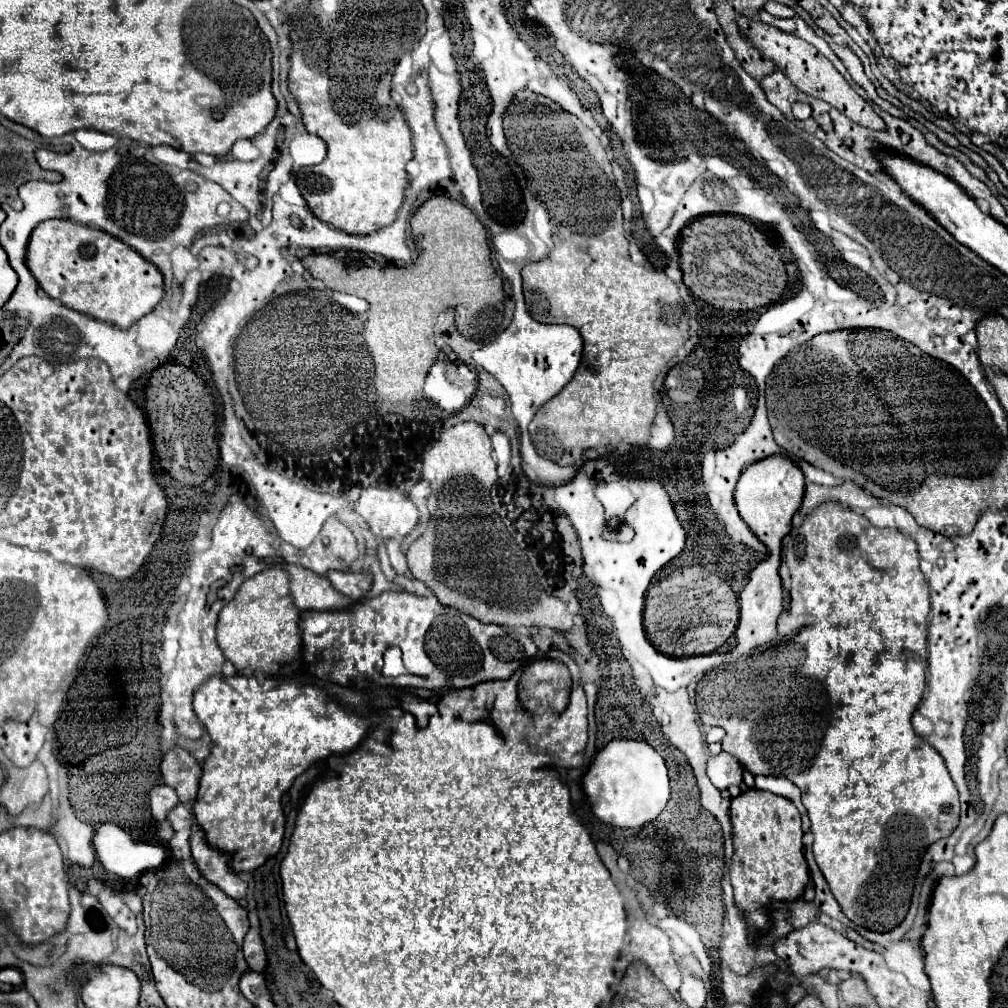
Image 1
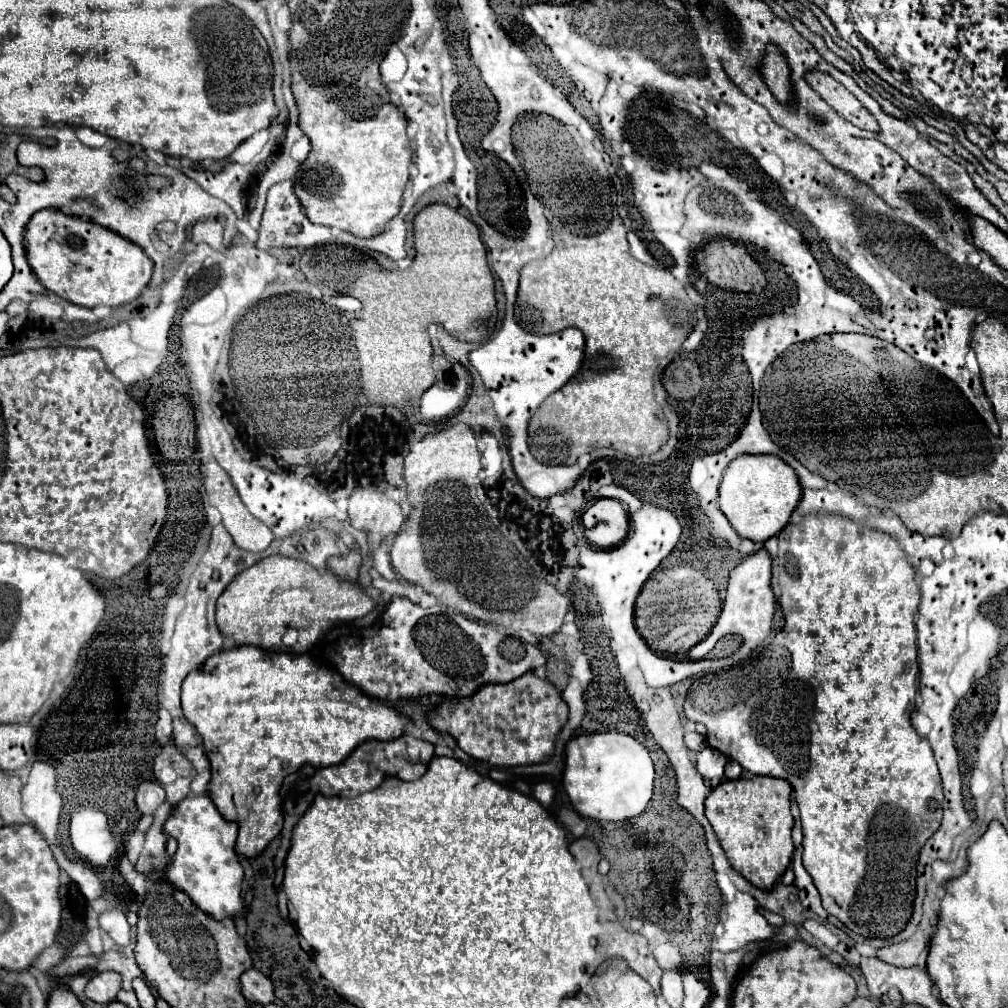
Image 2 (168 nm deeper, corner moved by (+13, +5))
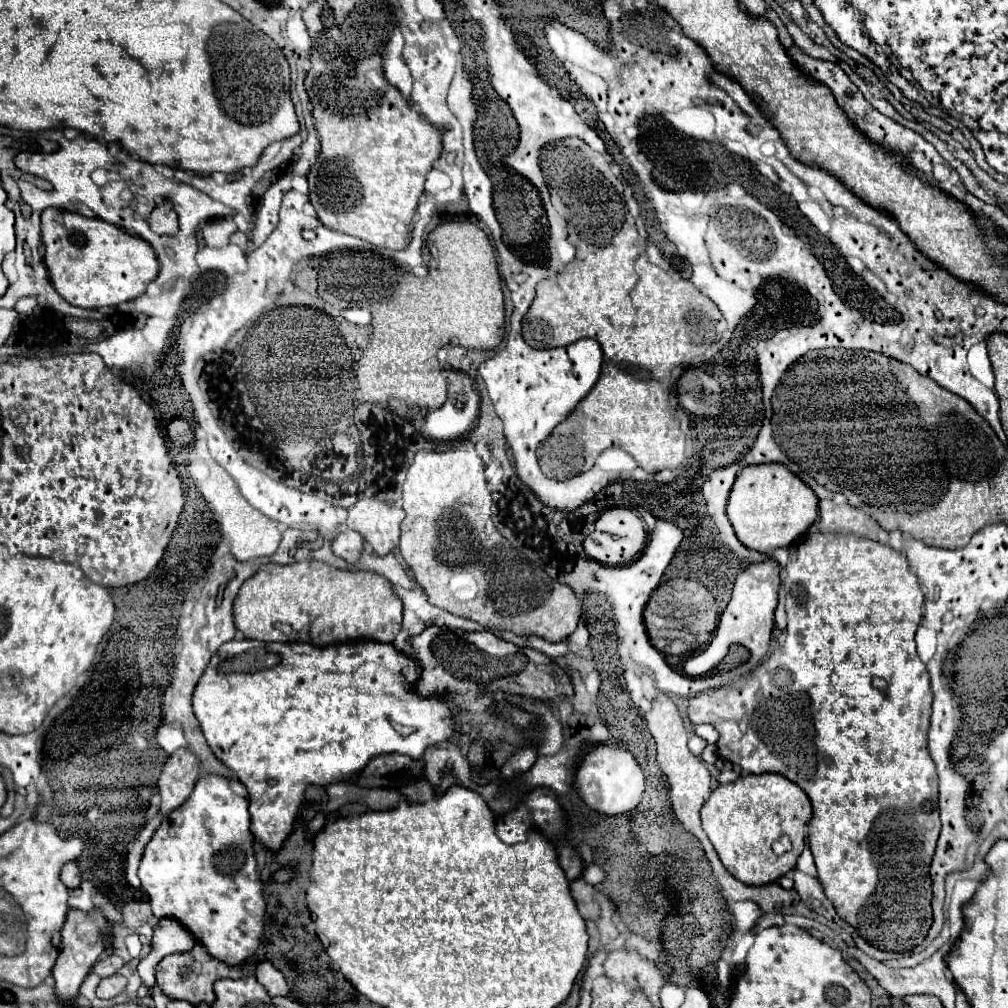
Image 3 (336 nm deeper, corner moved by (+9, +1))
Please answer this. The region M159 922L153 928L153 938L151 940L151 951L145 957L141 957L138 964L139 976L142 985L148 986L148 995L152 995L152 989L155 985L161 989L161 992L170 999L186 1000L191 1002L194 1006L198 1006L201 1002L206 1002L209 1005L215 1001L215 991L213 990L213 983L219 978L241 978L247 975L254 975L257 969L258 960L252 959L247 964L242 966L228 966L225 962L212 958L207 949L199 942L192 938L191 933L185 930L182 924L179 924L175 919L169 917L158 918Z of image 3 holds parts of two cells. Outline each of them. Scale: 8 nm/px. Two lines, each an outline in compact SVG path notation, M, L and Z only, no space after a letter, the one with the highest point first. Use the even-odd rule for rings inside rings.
M169 917L158 918L159 922L153 928L151 951L145 957L141 957L138 964L139 976L142 985L148 986L148 995L152 995L152 989L156 985L156 966L162 958L193 950L196 940L191 933L185 930L182 924Z
M199 942L194 944L193 950L184 953L168 955L156 966L156 985L161 992L170 999L186 1000L194 1006L201 1002L209 1005L215 1001L215 991L213 983L219 978L241 978L247 975L254 975L257 969L258 960L252 959L242 966L228 966L225 962L212 958L207 949Z

